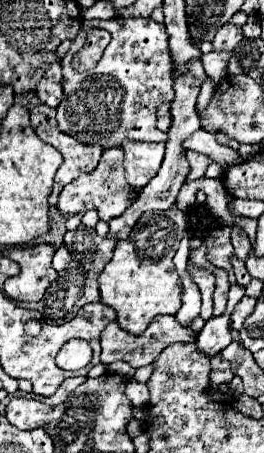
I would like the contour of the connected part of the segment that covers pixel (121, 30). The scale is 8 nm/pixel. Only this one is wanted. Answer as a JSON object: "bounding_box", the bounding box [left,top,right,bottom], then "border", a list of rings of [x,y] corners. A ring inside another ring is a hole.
{"bounding_box":[57,18,175,150],"border":[[[145,18],[127,20],[85,20],[81,34],[91,28],[101,28],[111,34],[111,42],[103,58],[93,70],[77,72],[71,66],[71,52],[61,60],[63,66],[63,100],[57,106],[59,130],[85,144],[97,144],[101,150],[121,144],[121,140],[167,140],[167,134],[157,130],[157,108],[165,100],[173,100],[175,78],[171,74],[171,56],[167,48],[165,26]],[[79,108],[95,108],[95,114],[71,114]]]}

